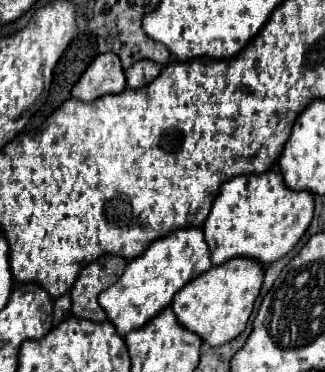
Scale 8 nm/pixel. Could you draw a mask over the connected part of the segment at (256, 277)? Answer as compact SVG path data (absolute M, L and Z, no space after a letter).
M242 256L230 258L224 264L212 266L208 272L196 276L182 290L178 290L172 300L172 310L176 312L176 318L182 322L182 326L188 326L188 330L202 336L202 340L210 346L226 344L246 328L262 282L264 266L258 260Z

